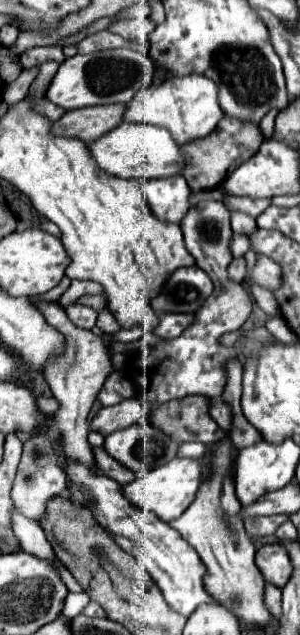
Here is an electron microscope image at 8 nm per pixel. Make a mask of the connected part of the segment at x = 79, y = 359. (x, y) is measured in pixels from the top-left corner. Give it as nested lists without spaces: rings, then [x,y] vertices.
[[[37,303],[37,309],[43,311],[47,323],[51,323],[51,327],[55,327],[61,335],[65,335],[65,349],[61,355],[49,359],[49,363],[45,365],[45,379],[55,395],[55,399],[61,403],[61,411],[53,413],[53,427],[57,427],[57,431],[63,437],[65,443],[65,453],[71,459],[77,459],[85,465],[95,465],[93,461],[93,449],[87,443],[87,413],[95,401],[97,391],[101,389],[105,377],[113,371],[111,367],[111,355],[105,349],[105,343],[95,337],[91,331],[79,329],[75,327],[63,307],[59,307],[57,303]]]

